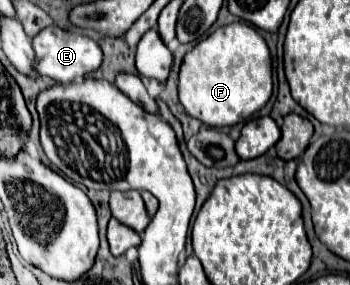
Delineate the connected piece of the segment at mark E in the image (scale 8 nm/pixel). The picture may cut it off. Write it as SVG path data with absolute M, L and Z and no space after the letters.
M58 26L44 28L34 40L32 40L34 52L36 52L36 70L42 76L50 76L56 82L68 84L74 80L82 80L86 74L94 72L102 64L102 50L100 44L84 34L76 34L70 30L62 30Z

